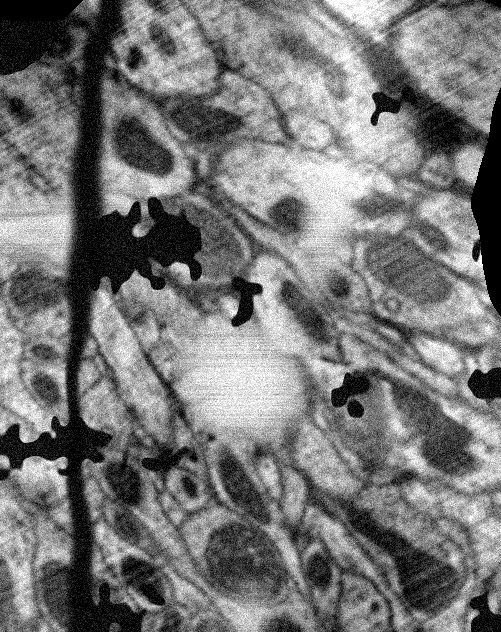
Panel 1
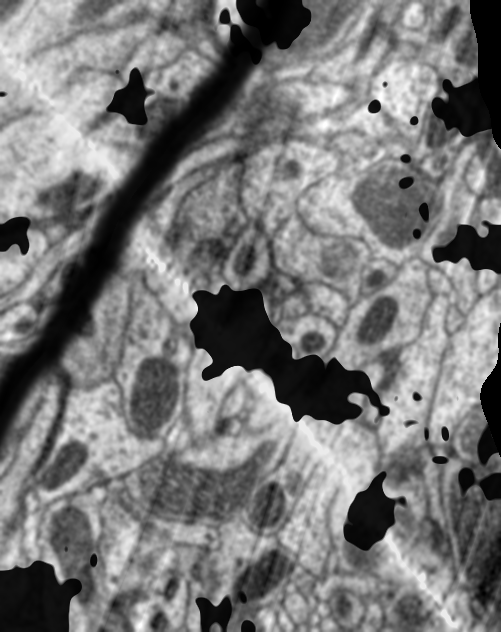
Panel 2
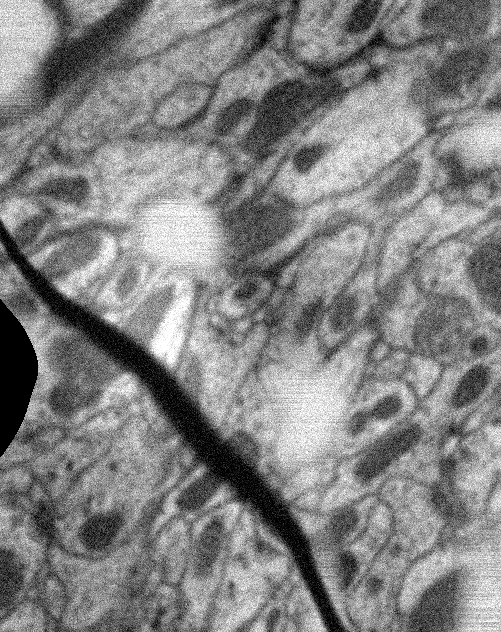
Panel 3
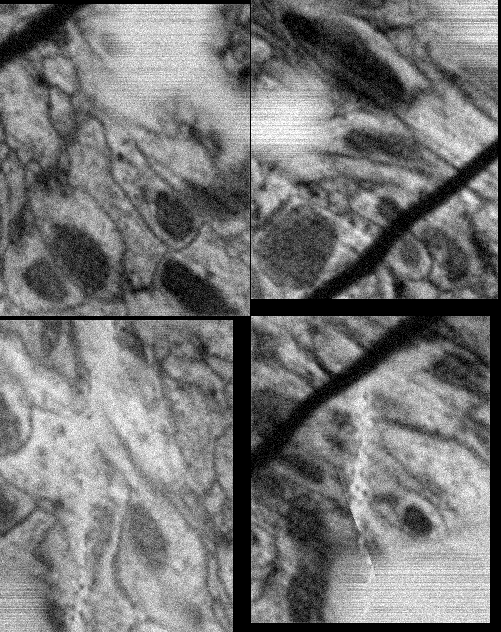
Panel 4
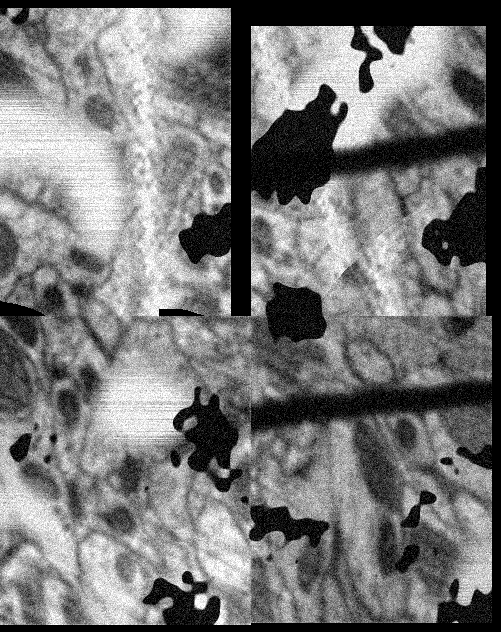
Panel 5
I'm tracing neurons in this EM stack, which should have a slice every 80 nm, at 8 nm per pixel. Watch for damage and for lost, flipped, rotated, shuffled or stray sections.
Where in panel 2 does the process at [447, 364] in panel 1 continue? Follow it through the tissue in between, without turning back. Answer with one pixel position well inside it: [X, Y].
[19, 322]

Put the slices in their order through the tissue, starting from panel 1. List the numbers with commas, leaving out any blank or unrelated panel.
1, 5, 3, 2, 4

